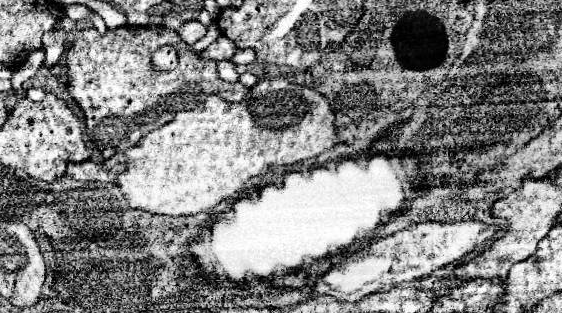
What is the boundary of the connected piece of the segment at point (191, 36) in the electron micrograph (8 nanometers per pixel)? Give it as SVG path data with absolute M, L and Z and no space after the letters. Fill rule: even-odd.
M188 20L188 22L184 22L176 32L178 32L178 36L186 42L186 44L194 44L196 40L200 40L204 34L206 34L206 26L204 24L200 24L198 20Z

